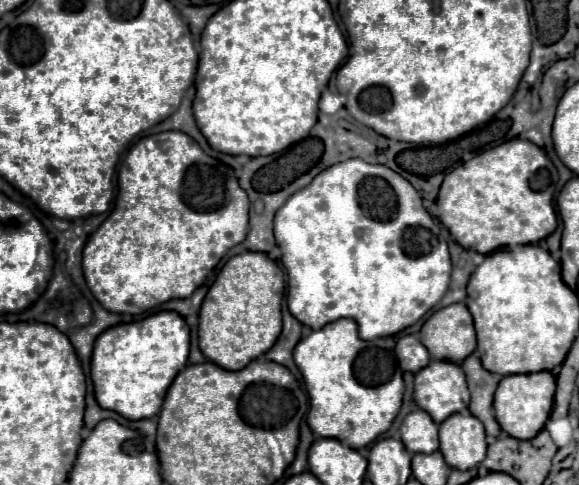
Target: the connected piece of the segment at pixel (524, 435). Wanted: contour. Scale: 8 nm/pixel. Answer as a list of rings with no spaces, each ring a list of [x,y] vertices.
[[[552,372],[504,376],[494,396],[494,412],[500,428],[512,438],[532,440],[544,428],[544,422],[550,416],[554,404],[554,390],[556,390],[556,380]]]

